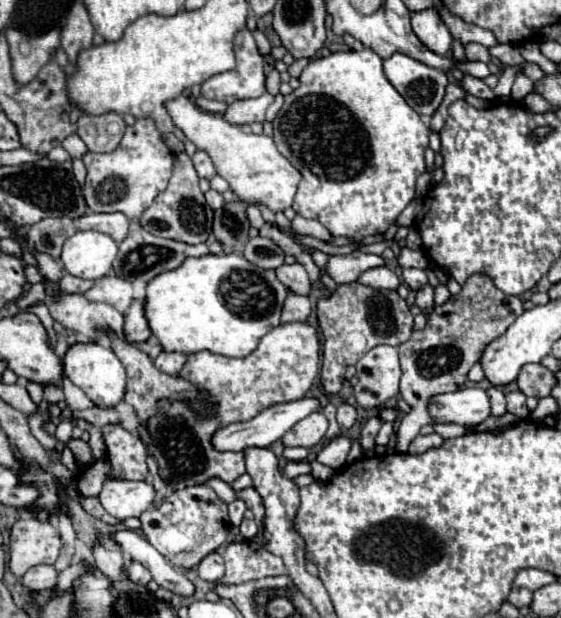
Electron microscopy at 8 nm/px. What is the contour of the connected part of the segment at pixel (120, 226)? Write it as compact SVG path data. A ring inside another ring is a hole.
M88 213L82 219L76 219L76 227L86 231L100 231L110 235L116 243L122 243L122 239L126 239L128 235L128 225L130 219L124 213Z

